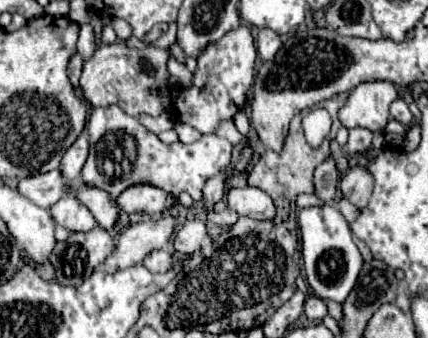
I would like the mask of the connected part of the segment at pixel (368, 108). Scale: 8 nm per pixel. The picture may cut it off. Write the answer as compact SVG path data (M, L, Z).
M366 81L348 93L344 107L338 111L338 119L348 129L366 127L382 133L390 117L390 103L396 97L396 87L390 81Z

